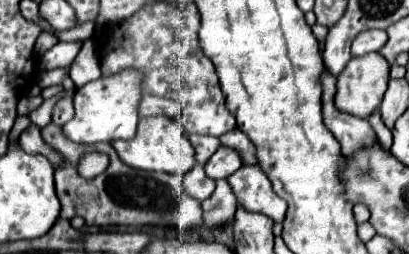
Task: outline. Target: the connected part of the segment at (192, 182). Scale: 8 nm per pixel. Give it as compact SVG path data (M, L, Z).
M196 164L188 174L184 174L182 180L184 180L184 186L186 186L188 194L196 200L210 198L214 188L216 188L216 182L208 180L208 176L204 176L204 170L202 170L200 164Z

